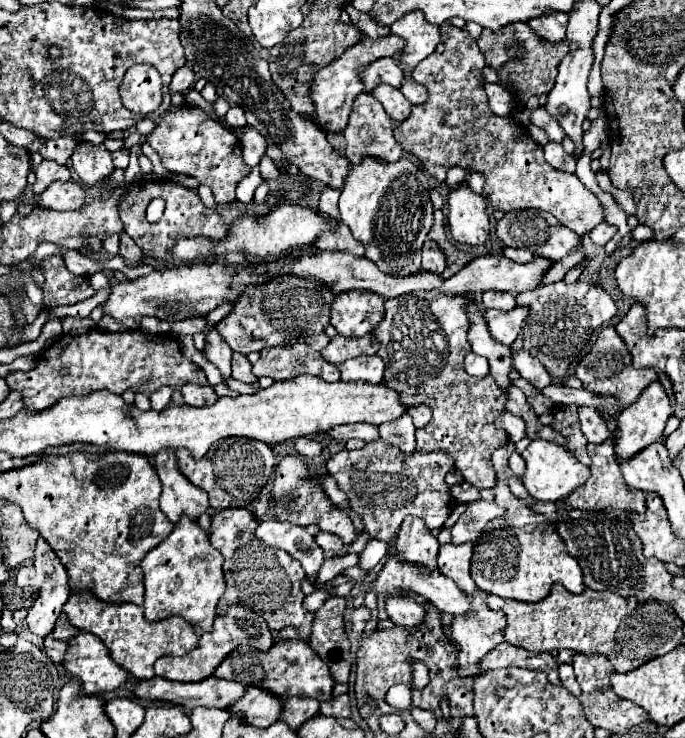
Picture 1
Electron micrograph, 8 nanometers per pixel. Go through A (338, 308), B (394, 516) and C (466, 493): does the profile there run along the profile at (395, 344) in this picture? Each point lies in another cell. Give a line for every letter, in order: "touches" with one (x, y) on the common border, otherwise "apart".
A: touches (382, 317)
B: touches (440, 451)
C: touches (472, 485)

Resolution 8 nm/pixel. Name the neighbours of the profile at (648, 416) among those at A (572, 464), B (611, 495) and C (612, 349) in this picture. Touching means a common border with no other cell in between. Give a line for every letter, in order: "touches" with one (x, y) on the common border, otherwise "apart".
A: apart
B: touches (614, 447)
C: touches (640, 394)

